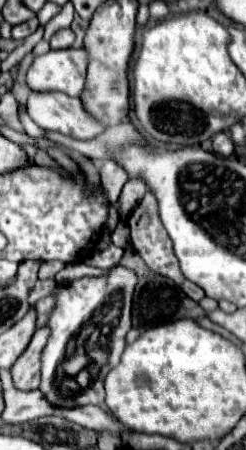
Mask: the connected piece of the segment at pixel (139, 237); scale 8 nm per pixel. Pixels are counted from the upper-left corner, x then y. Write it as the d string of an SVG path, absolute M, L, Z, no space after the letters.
M145 193L143 201L135 207L135 211L131 213L129 217L129 229L131 229L131 245L133 249L141 255L141 259L145 261L145 265L153 271L153 273L163 273L163 277L171 277L171 281L175 281L175 285L179 285L179 289L183 289L183 293L187 297L191 297L193 301L201 301L205 297L203 289L197 287L195 283L191 283L189 279L183 277L183 273L179 271L179 265L177 265L177 259L173 255L173 249L171 249L171 239L165 231L165 227L161 225L161 219L159 219L159 213L157 213L157 201L153 197L153 193Z

